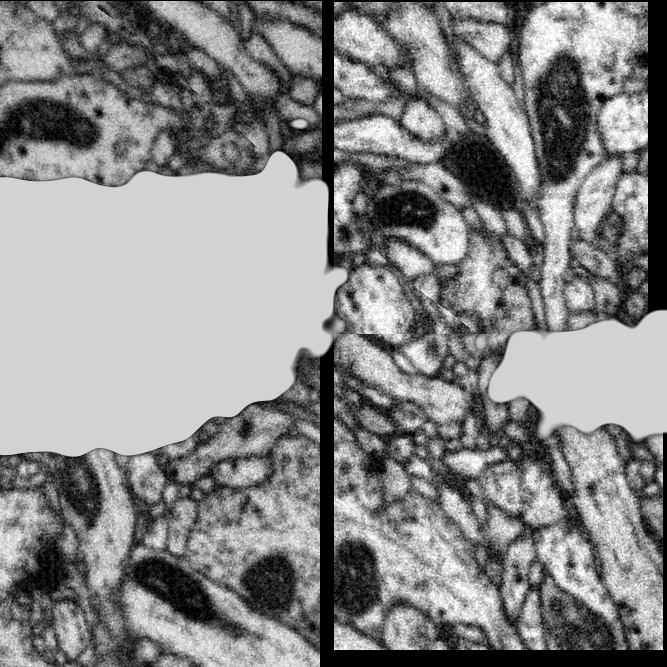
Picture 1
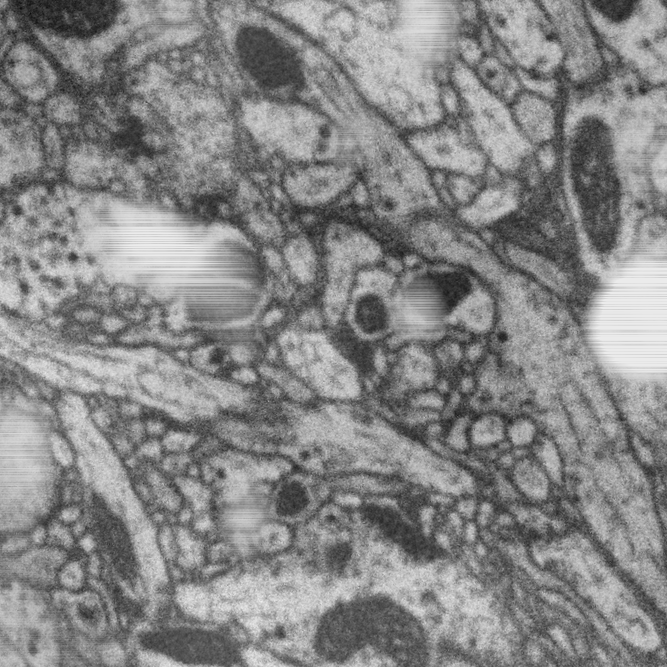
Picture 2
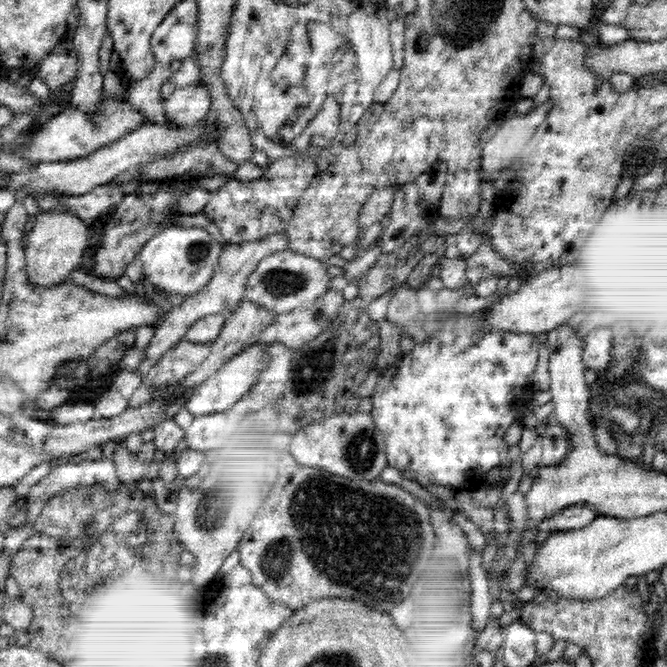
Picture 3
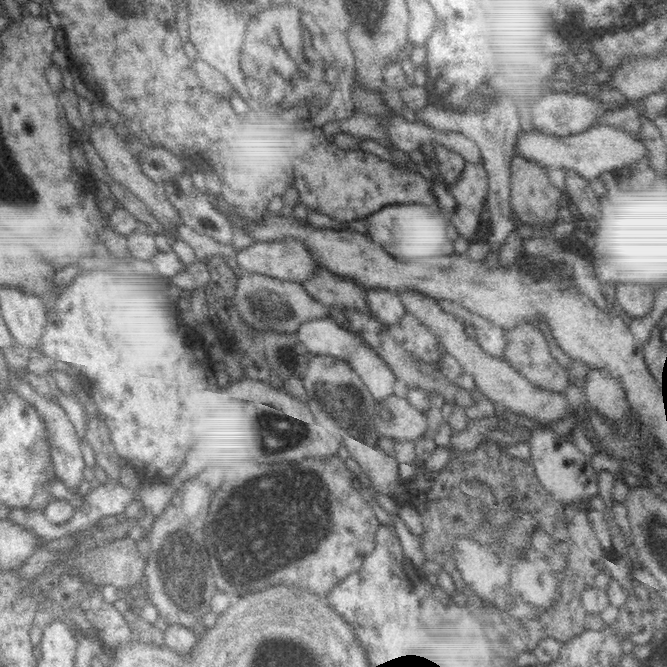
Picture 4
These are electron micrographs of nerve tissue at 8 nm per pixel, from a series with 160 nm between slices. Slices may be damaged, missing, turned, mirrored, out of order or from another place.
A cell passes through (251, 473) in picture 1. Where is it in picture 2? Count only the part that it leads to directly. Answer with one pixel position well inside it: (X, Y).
(271, 537)

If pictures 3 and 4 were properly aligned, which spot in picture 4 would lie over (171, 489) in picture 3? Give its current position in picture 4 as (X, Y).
(426, 461)

